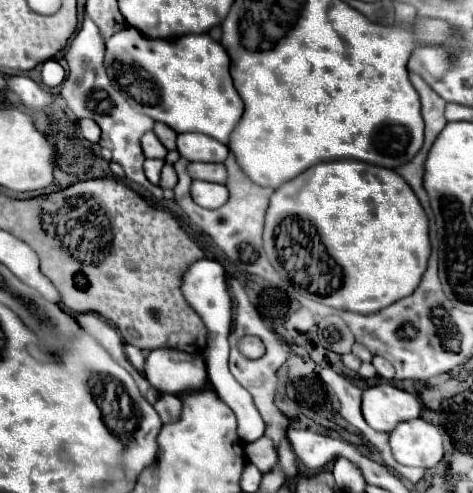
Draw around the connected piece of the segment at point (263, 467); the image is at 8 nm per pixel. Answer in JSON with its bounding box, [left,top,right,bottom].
[246,437,276,473]

